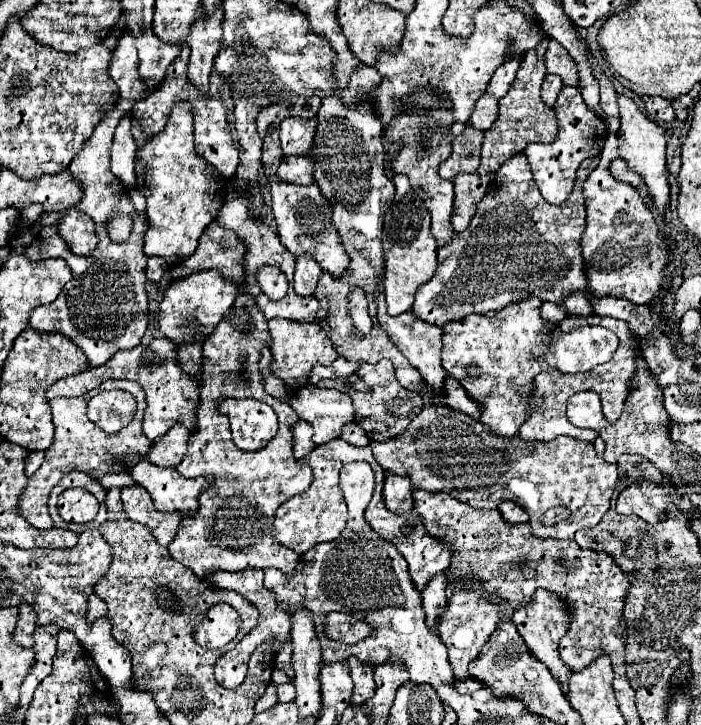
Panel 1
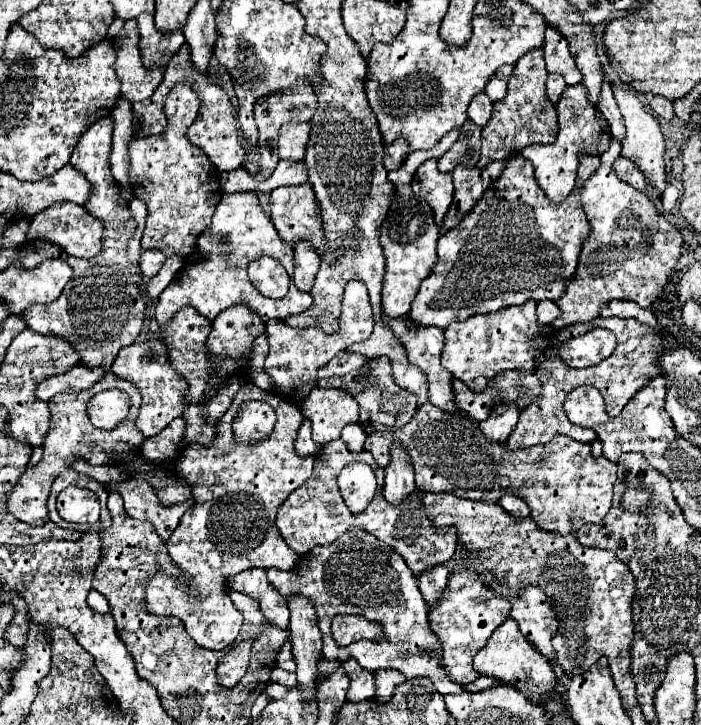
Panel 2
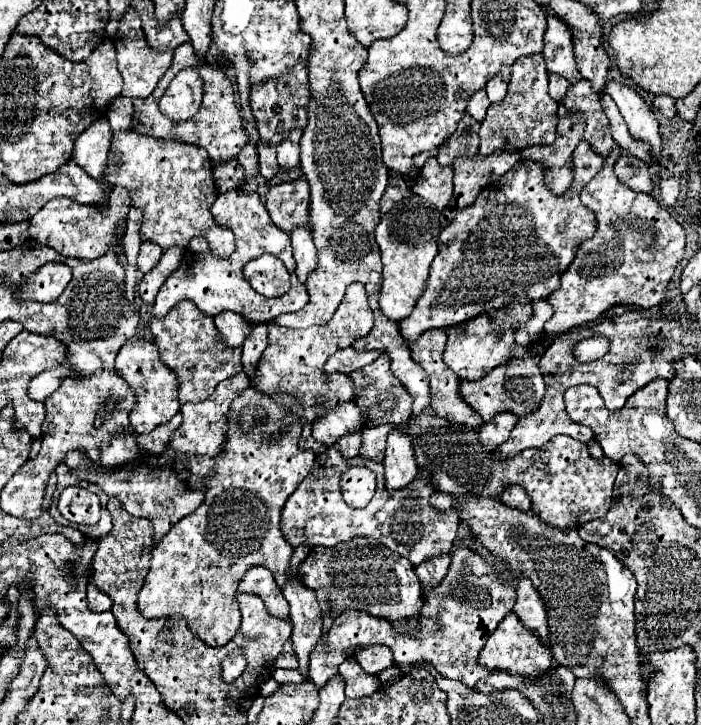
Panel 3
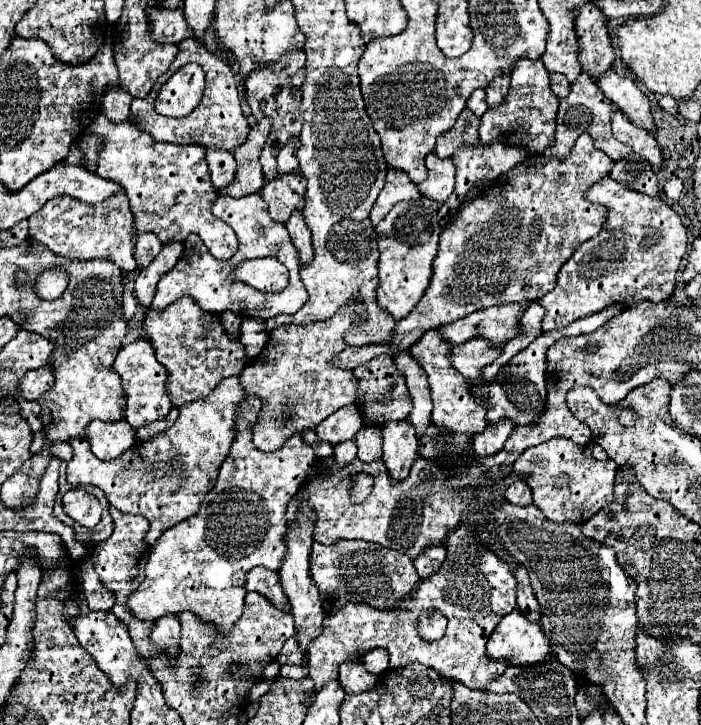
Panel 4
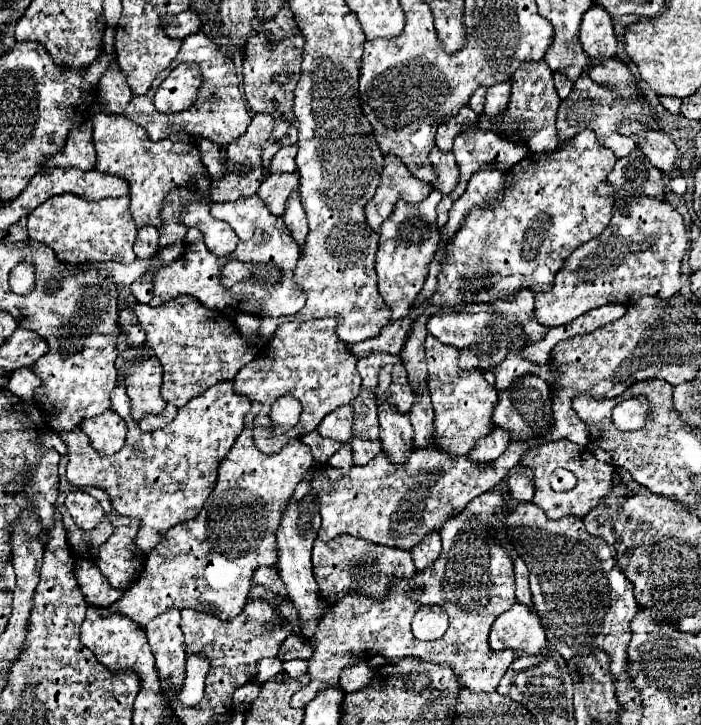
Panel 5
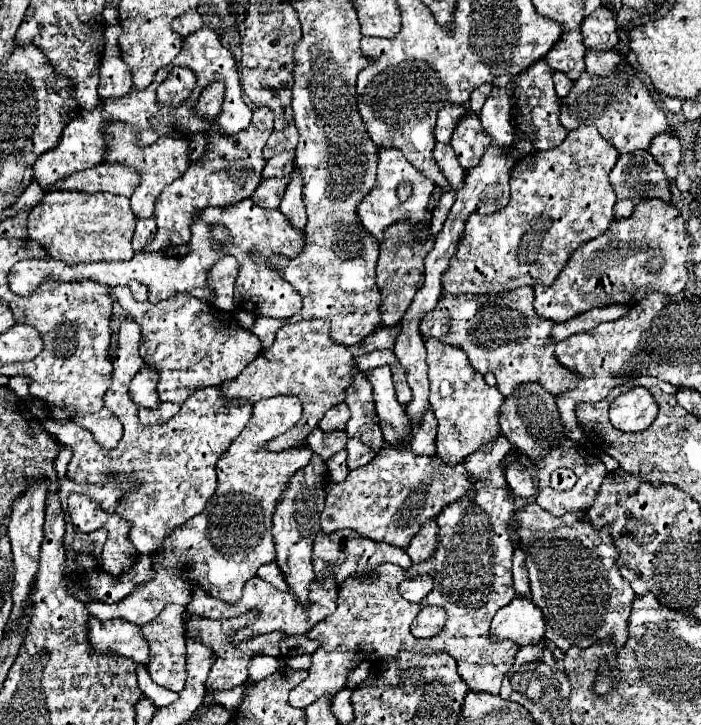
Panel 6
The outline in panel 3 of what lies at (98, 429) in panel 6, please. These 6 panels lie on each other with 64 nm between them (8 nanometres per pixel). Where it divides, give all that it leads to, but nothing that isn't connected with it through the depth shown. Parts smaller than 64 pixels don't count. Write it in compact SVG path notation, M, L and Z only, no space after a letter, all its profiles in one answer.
M114 434L108 444L100 444L100 464L120 466L138 454L138 446L132 434Z

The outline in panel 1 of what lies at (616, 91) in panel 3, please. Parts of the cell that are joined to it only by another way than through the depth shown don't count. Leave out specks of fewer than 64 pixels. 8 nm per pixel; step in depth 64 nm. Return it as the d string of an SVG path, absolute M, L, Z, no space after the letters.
M618 94L618 106L620 106L620 130L618 130L618 154L628 162L628 166L638 172L648 188L648 194L654 200L654 206L664 212L664 206L670 196L670 186L668 186L668 176L666 176L666 140L664 140L664 130L656 122L652 122L640 108L638 104L624 96Z

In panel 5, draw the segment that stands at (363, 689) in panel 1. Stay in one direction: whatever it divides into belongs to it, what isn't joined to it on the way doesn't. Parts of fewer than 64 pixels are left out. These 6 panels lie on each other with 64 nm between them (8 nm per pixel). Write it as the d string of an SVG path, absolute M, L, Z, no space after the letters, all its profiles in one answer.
M358 662L354 666L344 668L340 676L340 688L344 692L358 692L360 688L364 688L364 684L368 684L370 678L372 678L372 668L368 666L368 662Z

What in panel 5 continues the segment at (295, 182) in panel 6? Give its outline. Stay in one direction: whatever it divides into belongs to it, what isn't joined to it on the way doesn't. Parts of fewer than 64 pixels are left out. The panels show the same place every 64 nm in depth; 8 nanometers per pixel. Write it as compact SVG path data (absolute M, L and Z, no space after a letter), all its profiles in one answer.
M292 190L290 198L286 202L286 212L284 212L282 218L288 226L288 230L292 232L292 236L298 240L298 244L304 246L304 240L306 240L306 234L308 234L308 224L306 224L306 212L302 208L298 190Z

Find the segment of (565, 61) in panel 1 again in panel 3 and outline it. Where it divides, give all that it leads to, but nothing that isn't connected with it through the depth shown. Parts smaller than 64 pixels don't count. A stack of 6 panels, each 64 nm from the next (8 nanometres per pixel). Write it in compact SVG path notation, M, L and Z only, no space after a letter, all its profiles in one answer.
M546 14L548 30L544 34L544 60L548 72L564 76L570 84L580 80L580 72L574 62L572 50L572 30L564 24L562 18L554 14Z

